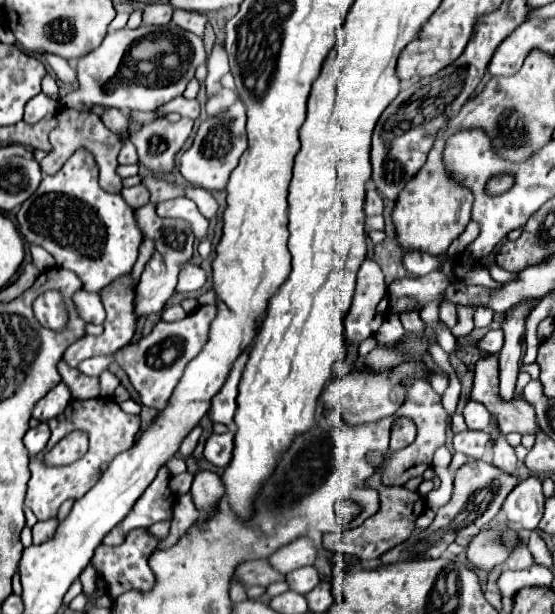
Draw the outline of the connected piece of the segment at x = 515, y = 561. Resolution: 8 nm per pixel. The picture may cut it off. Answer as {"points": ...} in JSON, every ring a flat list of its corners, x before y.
{"points":[[523,530,521,534,523,534,523,544,517,550,511,552,511,556,507,560,507,568,509,570,525,570,525,568,531,568,535,564,533,554,527,550,527,536,529,536,529,532]]}

